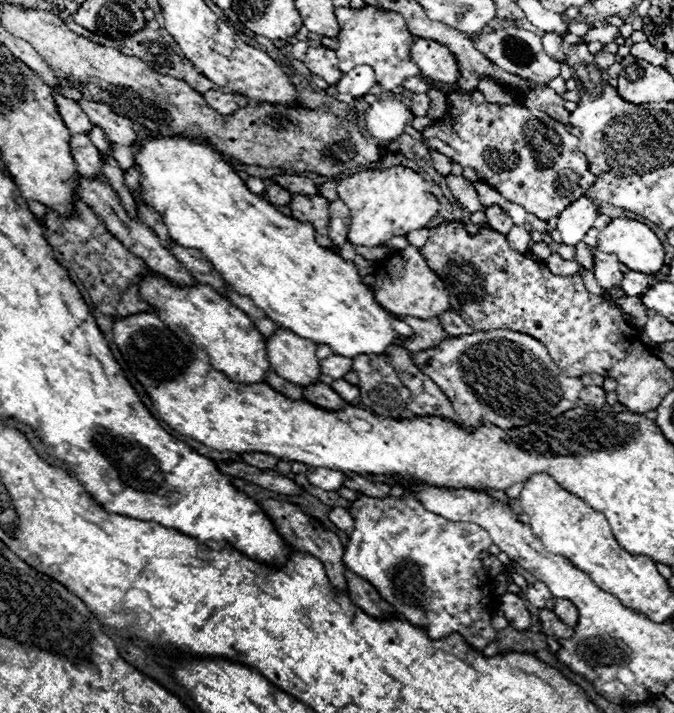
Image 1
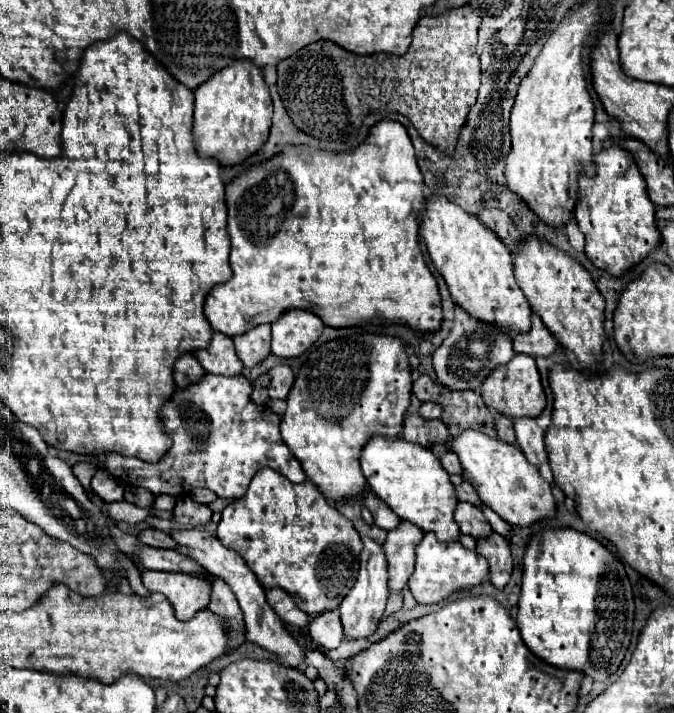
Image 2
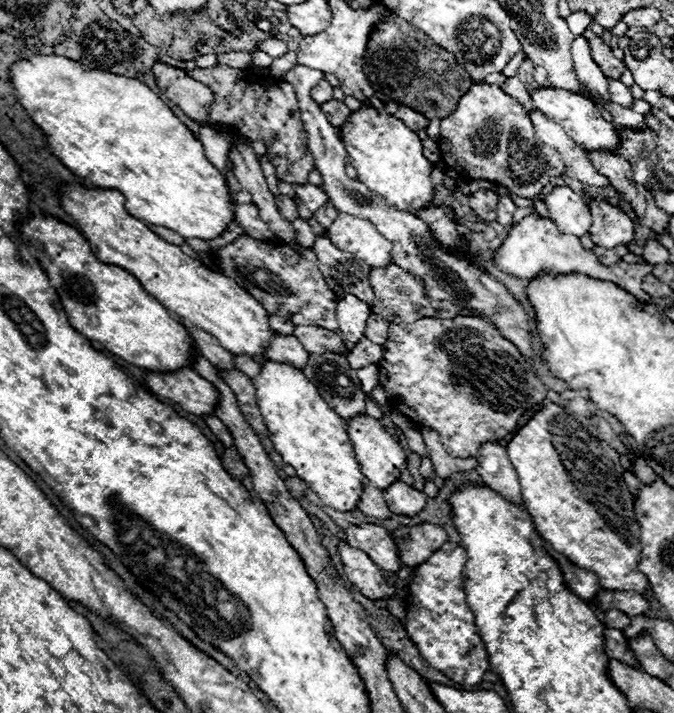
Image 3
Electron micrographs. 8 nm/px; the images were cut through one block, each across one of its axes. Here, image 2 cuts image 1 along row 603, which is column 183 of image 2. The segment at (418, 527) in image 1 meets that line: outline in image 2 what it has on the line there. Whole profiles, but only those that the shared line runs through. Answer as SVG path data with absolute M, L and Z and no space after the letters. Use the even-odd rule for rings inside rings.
M204 374L200 382L188 388L178 388L162 404L160 422L172 440L172 448L158 462L150 464L140 458L120 456L116 452L104 454L108 474L120 484L140 486L152 494L180 496L188 488L208 488L220 498L242 498L248 490L252 476L268 466L290 482L304 482L306 474L296 456L288 450L280 436L280 416L264 412L262 406L250 400L252 384L246 376L216 376Z

